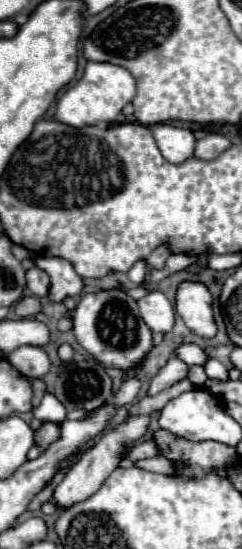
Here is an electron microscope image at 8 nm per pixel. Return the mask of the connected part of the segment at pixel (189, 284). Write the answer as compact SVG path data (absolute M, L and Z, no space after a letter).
M184 280L176 290L176 312L184 324L198 336L212 338L216 334L216 324L212 316L212 294L206 284Z

